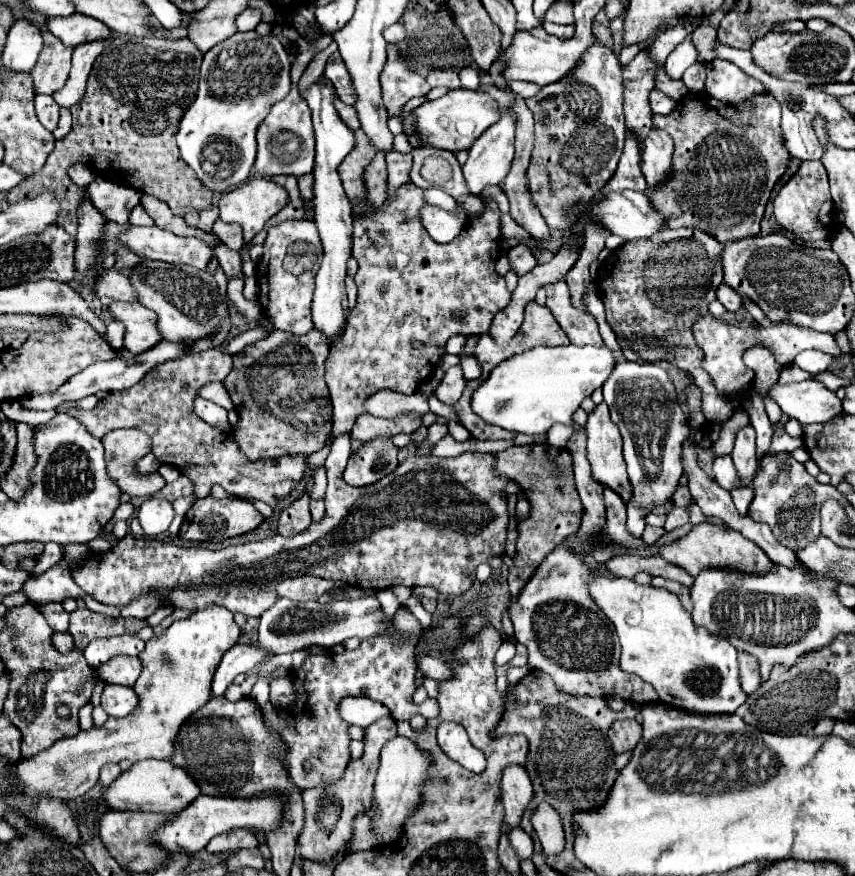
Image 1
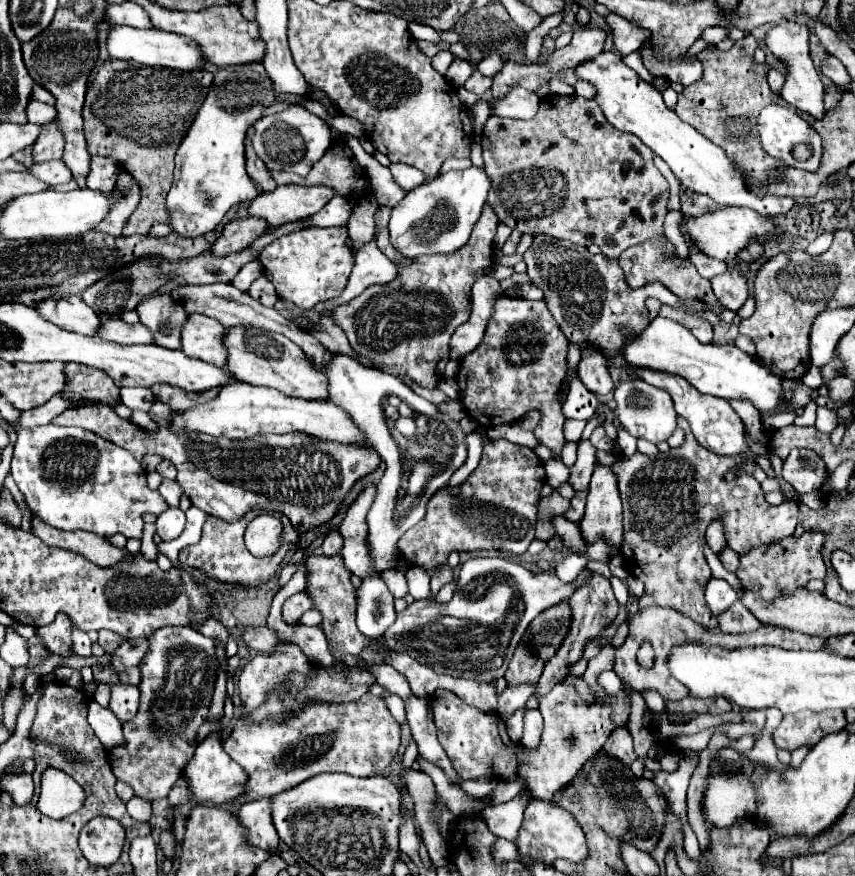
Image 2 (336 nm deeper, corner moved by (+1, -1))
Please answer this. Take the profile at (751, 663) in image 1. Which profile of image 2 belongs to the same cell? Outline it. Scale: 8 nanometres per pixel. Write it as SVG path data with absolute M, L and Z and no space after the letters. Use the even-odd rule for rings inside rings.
M735 601L735 605L729 611L721 613L717 619L719 619L721 631L731 633L731 635L751 633L761 627L759 619L755 619L755 615L741 601Z

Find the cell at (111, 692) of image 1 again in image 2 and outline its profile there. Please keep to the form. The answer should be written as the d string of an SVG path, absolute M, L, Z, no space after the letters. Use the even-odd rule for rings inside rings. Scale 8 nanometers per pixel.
M95 701L89 703L89 725L105 749L111 749L111 747L117 747L119 743L123 743L119 719L115 719L115 715L111 715L111 709L105 709L105 707L97 705Z

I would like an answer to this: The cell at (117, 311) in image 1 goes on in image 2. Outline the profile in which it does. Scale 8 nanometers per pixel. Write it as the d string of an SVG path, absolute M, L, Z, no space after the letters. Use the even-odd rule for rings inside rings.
M191 313L181 327L181 349L187 357L203 359L215 367L225 367L227 351L223 349L223 325L211 317Z

